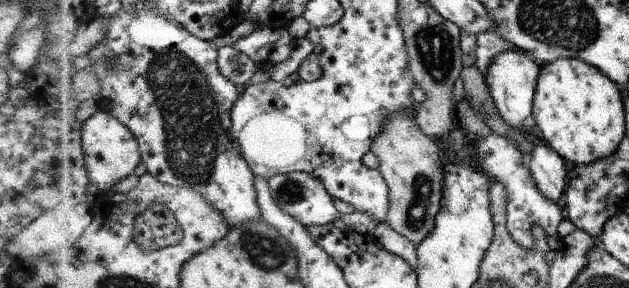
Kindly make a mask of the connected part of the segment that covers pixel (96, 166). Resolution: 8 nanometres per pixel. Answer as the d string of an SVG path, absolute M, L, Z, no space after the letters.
M109 110L97 113L90 118L83 127L83 144L87 160L87 170L92 183L96 184L103 193L136 172L136 168L143 162L143 155L138 136Z

